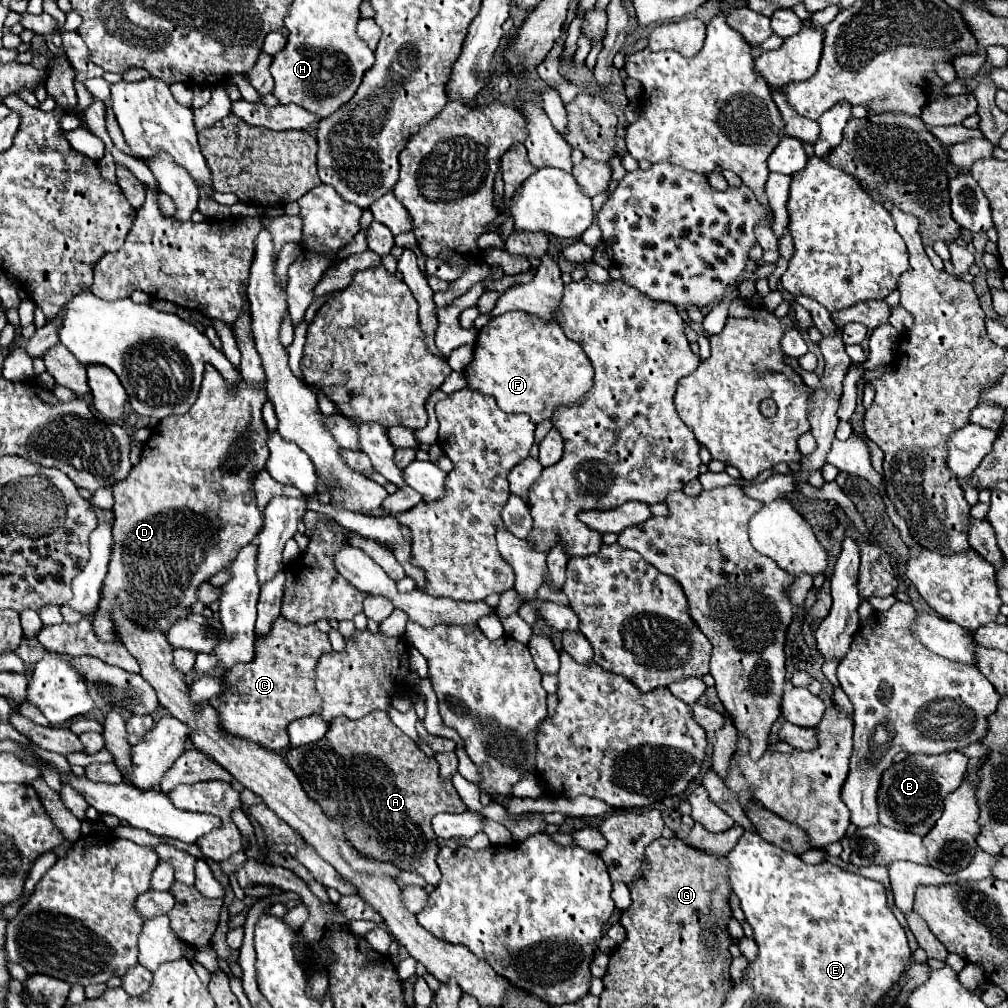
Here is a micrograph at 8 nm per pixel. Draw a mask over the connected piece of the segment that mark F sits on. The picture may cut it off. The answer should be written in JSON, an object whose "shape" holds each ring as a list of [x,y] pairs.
{"shape":[[[508,312],[494,320],[490,320],[478,334],[474,358],[464,370],[464,378],[468,382],[466,388],[490,394],[496,398],[498,406],[510,414],[528,414],[534,424],[542,420],[552,420],[556,408],[576,404],[594,384],[594,368],[588,356],[582,352],[580,344],[570,342],[562,328],[552,322],[542,322],[524,312]]]}

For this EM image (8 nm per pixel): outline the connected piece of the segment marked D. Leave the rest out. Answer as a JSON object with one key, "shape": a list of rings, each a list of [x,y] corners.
{"shape":[[[206,364],[206,372],[204,372],[204,380],[202,380],[202,386],[200,386],[200,396],[198,400],[194,402],[194,406],[182,414],[182,416],[170,416],[162,422],[158,422],[154,428],[152,428],[152,436],[148,438],[148,442],[144,444],[142,448],[142,458],[136,466],[132,466],[130,474],[126,480],[114,484],[114,548],[112,548],[112,560],[110,560],[110,566],[108,566],[108,574],[104,578],[104,586],[102,586],[102,596],[100,596],[100,602],[98,602],[98,610],[94,612],[94,618],[92,618],[92,630],[94,634],[98,636],[100,642],[114,642],[116,636],[118,636],[118,630],[114,626],[114,620],[112,620],[112,610],[118,602],[120,610],[126,614],[128,620],[132,620],[134,624],[146,628],[146,630],[152,630],[152,628],[158,628],[160,632],[168,632],[172,628],[172,624],[176,620],[182,620],[190,614],[190,606],[198,600],[196,598],[196,590],[202,582],[210,580],[214,574],[218,574],[220,570],[226,570],[228,564],[234,560],[234,556],[238,554],[238,550],[246,544],[250,544],[256,534],[260,532],[262,528],[262,512],[256,508],[256,500],[254,500],[254,490],[252,490],[252,480],[254,476],[264,468],[266,464],[266,424],[262,420],[262,406],[264,402],[268,400],[266,396],[266,390],[256,390],[254,386],[246,384],[244,380],[238,384],[238,392],[230,392],[226,390],[226,380],[222,380],[220,372],[216,368],[212,368],[210,364]]]}

